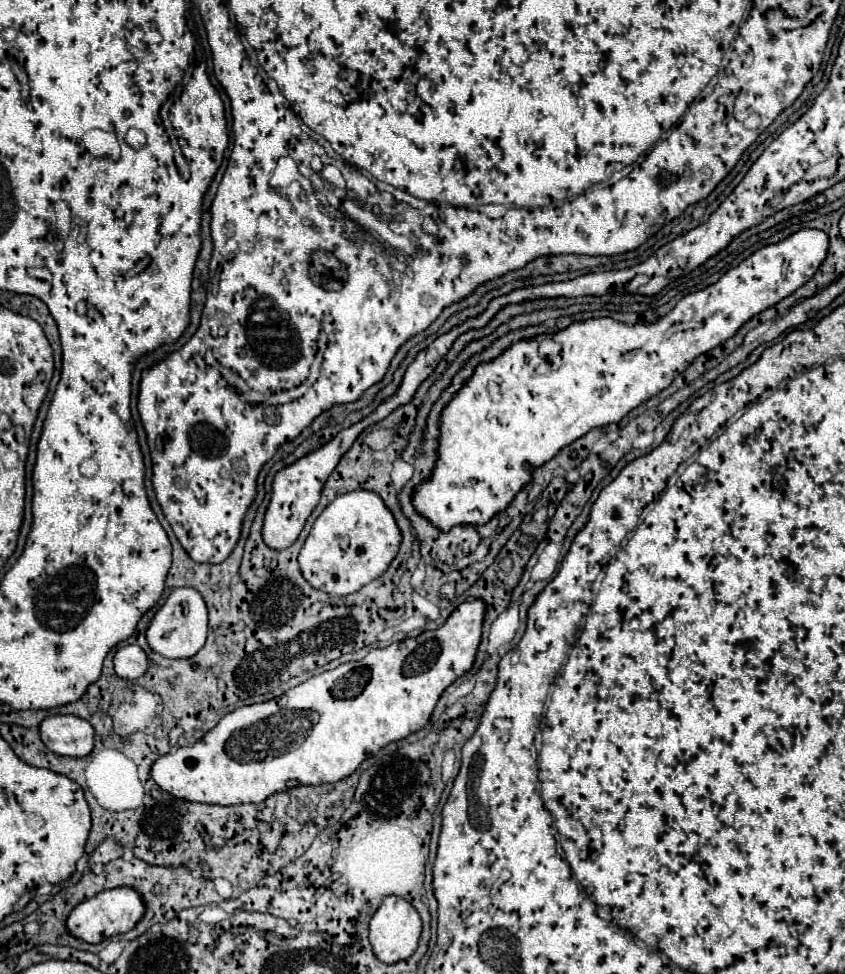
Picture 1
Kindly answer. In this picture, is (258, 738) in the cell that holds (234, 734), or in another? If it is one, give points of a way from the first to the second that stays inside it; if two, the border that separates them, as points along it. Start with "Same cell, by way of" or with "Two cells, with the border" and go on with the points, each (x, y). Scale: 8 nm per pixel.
Same cell, by way of (246, 739)

